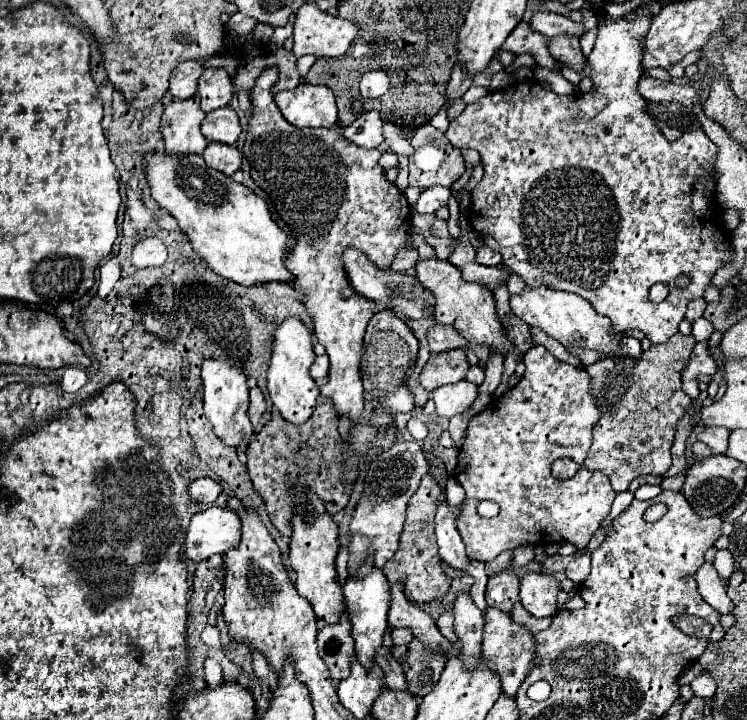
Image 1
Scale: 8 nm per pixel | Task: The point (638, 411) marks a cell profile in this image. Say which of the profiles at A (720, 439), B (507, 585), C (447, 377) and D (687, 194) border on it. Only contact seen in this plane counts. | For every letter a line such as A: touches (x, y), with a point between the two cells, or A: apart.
A: apart
B: apart
C: apart
D: touches (666, 340)

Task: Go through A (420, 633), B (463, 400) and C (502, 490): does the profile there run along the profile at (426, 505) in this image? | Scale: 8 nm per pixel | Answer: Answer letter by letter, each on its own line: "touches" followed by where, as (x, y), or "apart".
A: touches (405, 594)
B: apart
C: apart

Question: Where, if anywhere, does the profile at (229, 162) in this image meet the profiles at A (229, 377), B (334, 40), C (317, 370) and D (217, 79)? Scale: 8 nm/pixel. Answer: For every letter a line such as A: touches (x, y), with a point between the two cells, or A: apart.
A: apart
B: apart
C: apart
D: apart

